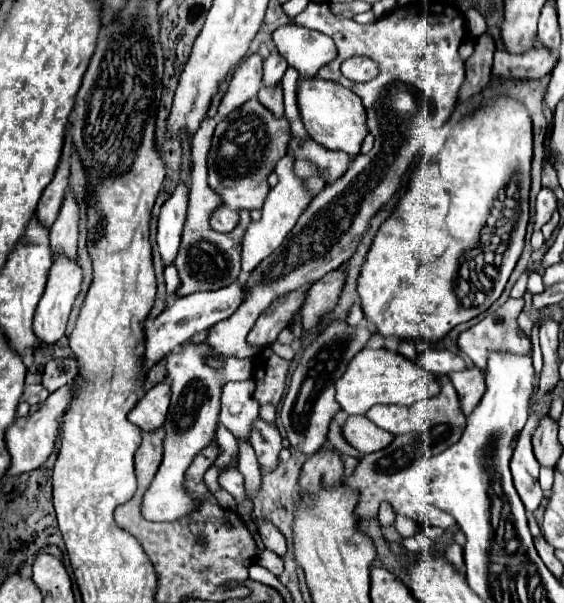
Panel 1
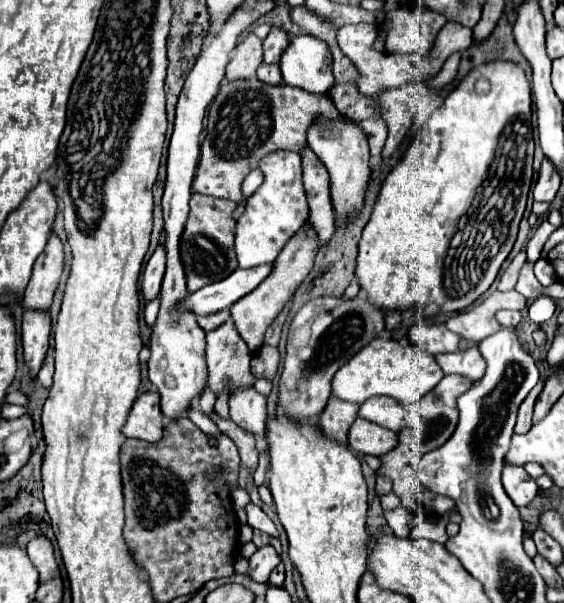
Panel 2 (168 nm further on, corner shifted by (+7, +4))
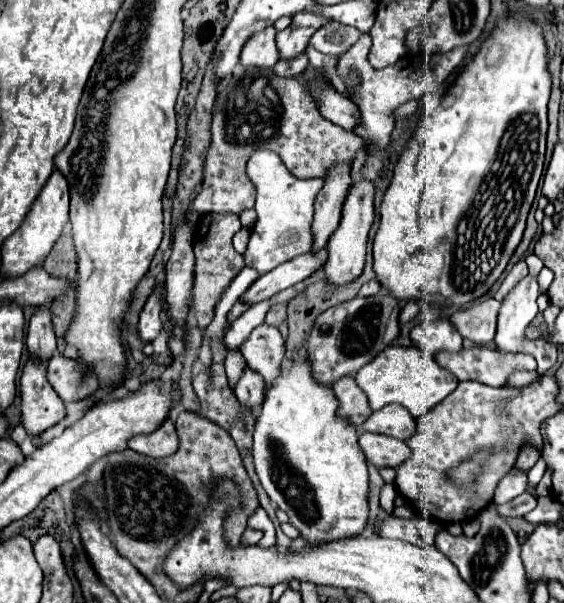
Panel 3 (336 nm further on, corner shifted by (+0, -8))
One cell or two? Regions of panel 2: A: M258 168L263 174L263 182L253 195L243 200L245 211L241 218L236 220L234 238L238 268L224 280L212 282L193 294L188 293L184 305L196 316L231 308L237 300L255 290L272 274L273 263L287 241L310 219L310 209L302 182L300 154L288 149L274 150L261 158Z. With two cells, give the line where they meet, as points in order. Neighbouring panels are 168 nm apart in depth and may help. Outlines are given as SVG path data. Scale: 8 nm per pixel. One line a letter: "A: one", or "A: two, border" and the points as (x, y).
A: two, border (272, 263), (245, 268), (238, 267)

